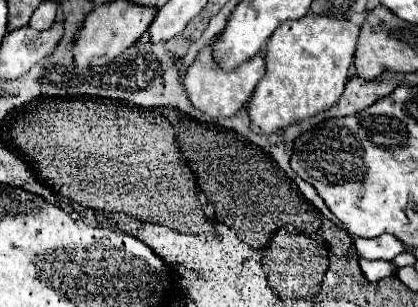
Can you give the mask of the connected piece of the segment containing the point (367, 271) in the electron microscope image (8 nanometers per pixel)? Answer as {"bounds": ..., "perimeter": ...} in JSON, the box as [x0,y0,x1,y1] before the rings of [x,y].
{"bounds":[360,258,396,282],"perimeter":[[[360,258],[360,268],[362,268],[364,276],[372,282],[378,282],[378,280],[392,276],[396,272],[394,262],[386,262],[386,260],[364,260],[364,258]]]}

